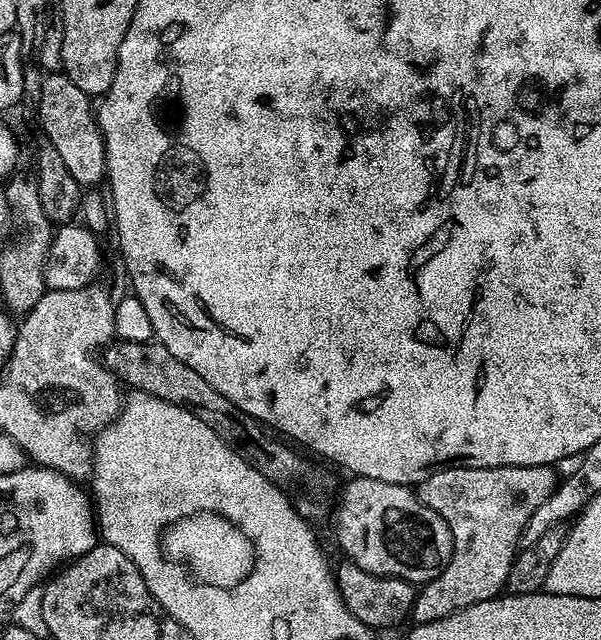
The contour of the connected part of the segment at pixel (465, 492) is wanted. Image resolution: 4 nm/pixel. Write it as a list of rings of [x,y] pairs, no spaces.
[[[550,465],[543,466],[499,466],[498,468],[459,468],[442,466],[429,473],[428,478],[416,485],[418,498],[451,530],[453,553],[445,567],[436,578],[420,585],[413,603],[411,620],[413,624],[439,622],[439,618],[447,618],[467,606],[475,606],[475,602],[494,600],[506,591],[511,566],[517,557],[521,535],[527,526],[527,518],[535,514],[535,509],[557,489],[559,476]]]

